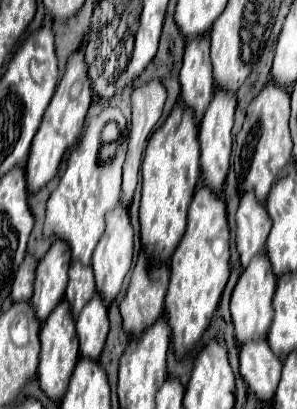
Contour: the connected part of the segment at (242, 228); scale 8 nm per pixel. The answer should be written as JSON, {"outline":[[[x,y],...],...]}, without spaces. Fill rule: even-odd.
{"outline":[[[252,191],[244,193],[240,199],[240,207],[236,213],[236,245],[240,253],[242,267],[248,267],[250,259],[264,251],[266,237],[270,231],[270,217],[262,203],[256,203]]]}

